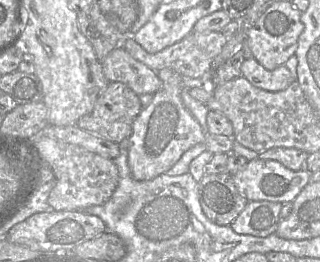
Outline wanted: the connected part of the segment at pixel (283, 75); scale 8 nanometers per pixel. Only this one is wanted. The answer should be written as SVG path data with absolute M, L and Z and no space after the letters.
M252 56L242 63L241 73L255 87L270 92L285 90L294 81L286 65L267 70Z

